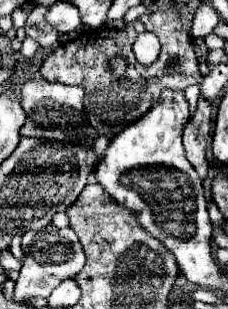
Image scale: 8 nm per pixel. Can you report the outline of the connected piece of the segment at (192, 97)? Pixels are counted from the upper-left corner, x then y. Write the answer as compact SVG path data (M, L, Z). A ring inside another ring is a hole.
M192 85L184 93L186 93L186 99L190 103L190 117L188 117L188 123L190 123L192 117L194 117L194 113L196 113L196 101L198 101L198 95L200 95L200 85Z

